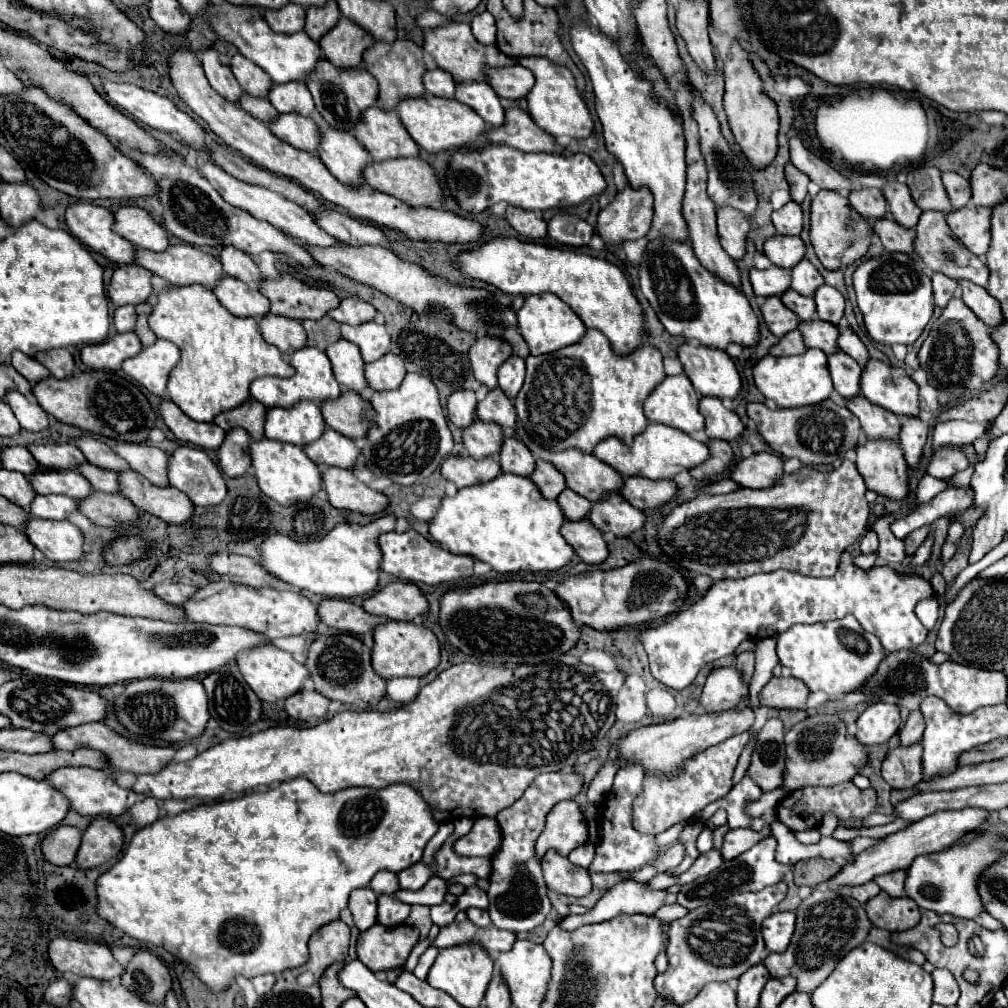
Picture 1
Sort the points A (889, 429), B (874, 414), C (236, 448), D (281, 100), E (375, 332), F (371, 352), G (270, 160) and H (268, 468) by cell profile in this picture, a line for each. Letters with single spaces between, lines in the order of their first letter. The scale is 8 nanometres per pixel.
A B
C
D
E F
G
H

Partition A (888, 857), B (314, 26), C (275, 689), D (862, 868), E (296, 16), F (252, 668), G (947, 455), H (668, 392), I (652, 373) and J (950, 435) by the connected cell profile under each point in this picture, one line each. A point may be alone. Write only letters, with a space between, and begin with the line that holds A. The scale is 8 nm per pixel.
A D
B
C F
E
G
H
I
J

